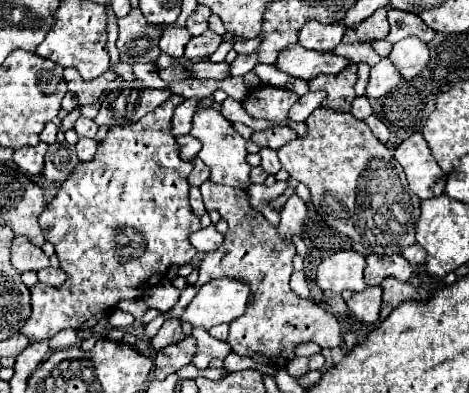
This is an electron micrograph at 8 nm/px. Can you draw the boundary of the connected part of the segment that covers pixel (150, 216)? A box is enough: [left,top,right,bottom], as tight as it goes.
[20,94,200,342]

